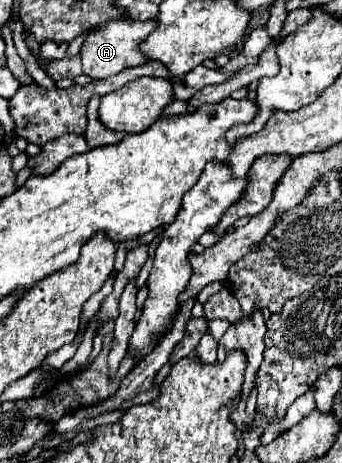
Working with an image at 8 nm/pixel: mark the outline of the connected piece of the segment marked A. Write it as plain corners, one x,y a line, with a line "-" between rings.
112,20
112,22
108,22
104,28
90,34
82,44
80,54
82,54
84,74
102,80
102,78
118,74
124,68
146,64
148,58
140,50
140,46
148,38
148,34
156,30
156,26
158,26
158,20
146,20
146,22
140,22
140,20

